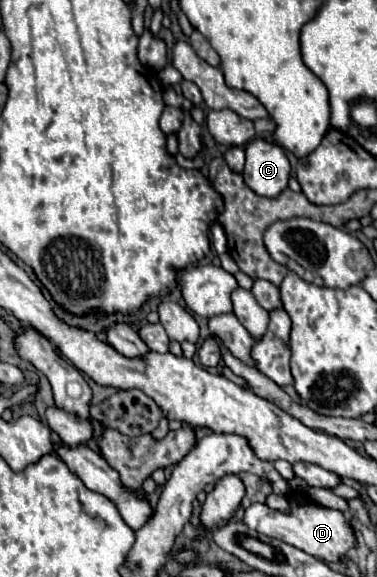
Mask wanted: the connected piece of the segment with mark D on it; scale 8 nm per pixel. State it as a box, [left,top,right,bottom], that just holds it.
[243,503,355,561]

